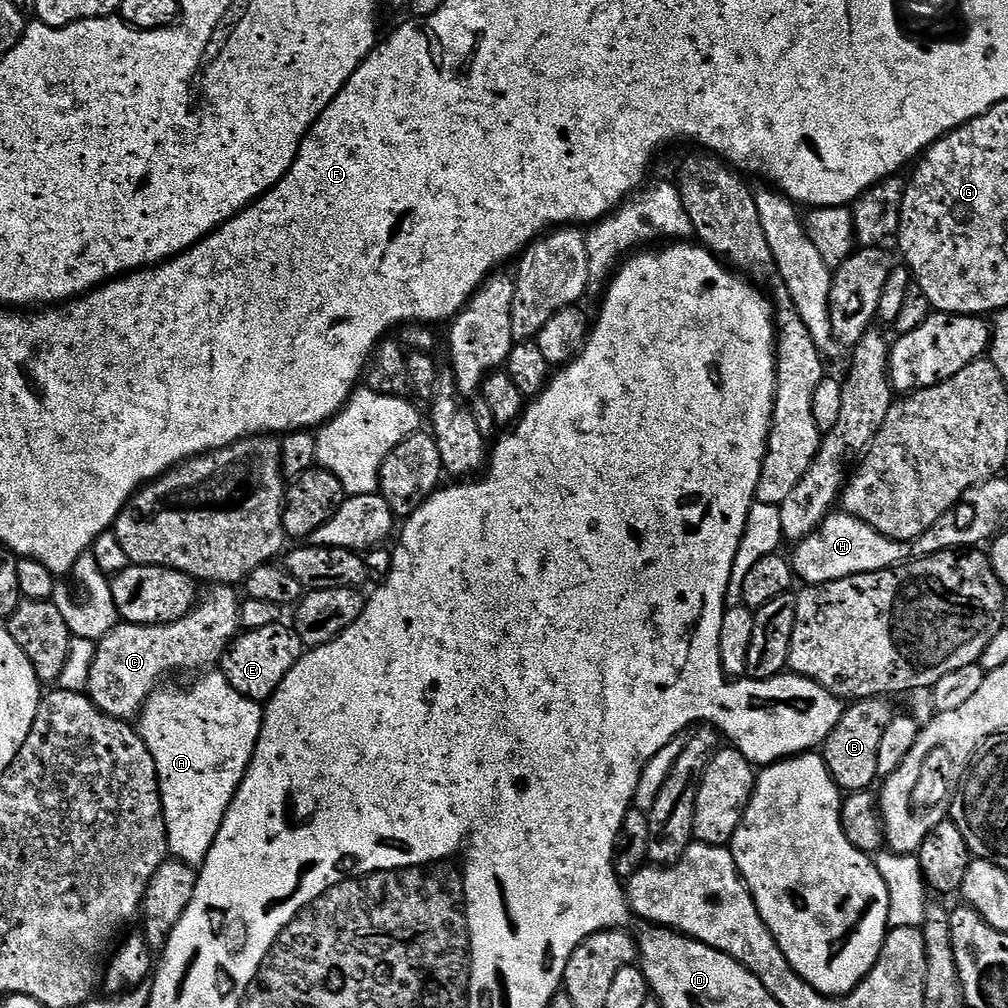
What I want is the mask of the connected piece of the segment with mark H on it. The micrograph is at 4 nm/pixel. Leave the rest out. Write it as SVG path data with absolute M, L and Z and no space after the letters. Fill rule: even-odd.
M840 510L838 514L829 514L819 528L795 545L796 553L790 556L793 573L805 581L805 585L825 584L842 578L850 578L854 574L877 572L893 568L909 559L909 545L899 540L887 540L878 530L874 530L866 522L849 516Z

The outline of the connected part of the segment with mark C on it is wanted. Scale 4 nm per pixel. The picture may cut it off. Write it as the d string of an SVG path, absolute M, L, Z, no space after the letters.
M218 584L207 589L209 592L199 597L196 602L195 608L192 609L191 612L187 612L183 618L183 620L175 620L174 622L170 622L169 624L126 624L123 622L117 623L116 627L110 630L110 634L106 634L103 638L97 643L96 646L96 657L94 658L94 662L92 663L92 669L90 670L90 678L88 679L88 686L86 689L87 695L94 701L96 705L98 705L107 716L112 716L116 720L123 720L125 722L131 721L133 718L139 717L144 703L147 702L149 696L152 695L153 692L157 691L160 679L163 678L164 672L168 672L171 668L188 668L191 664L208 664L204 666L212 666L212 664L221 659L224 653L227 652L229 644L232 643L233 640L236 639L238 635L238 629L241 627L240 625L240 605L242 603L241 597L236 597L237 589L235 587L226 585L226 584Z

